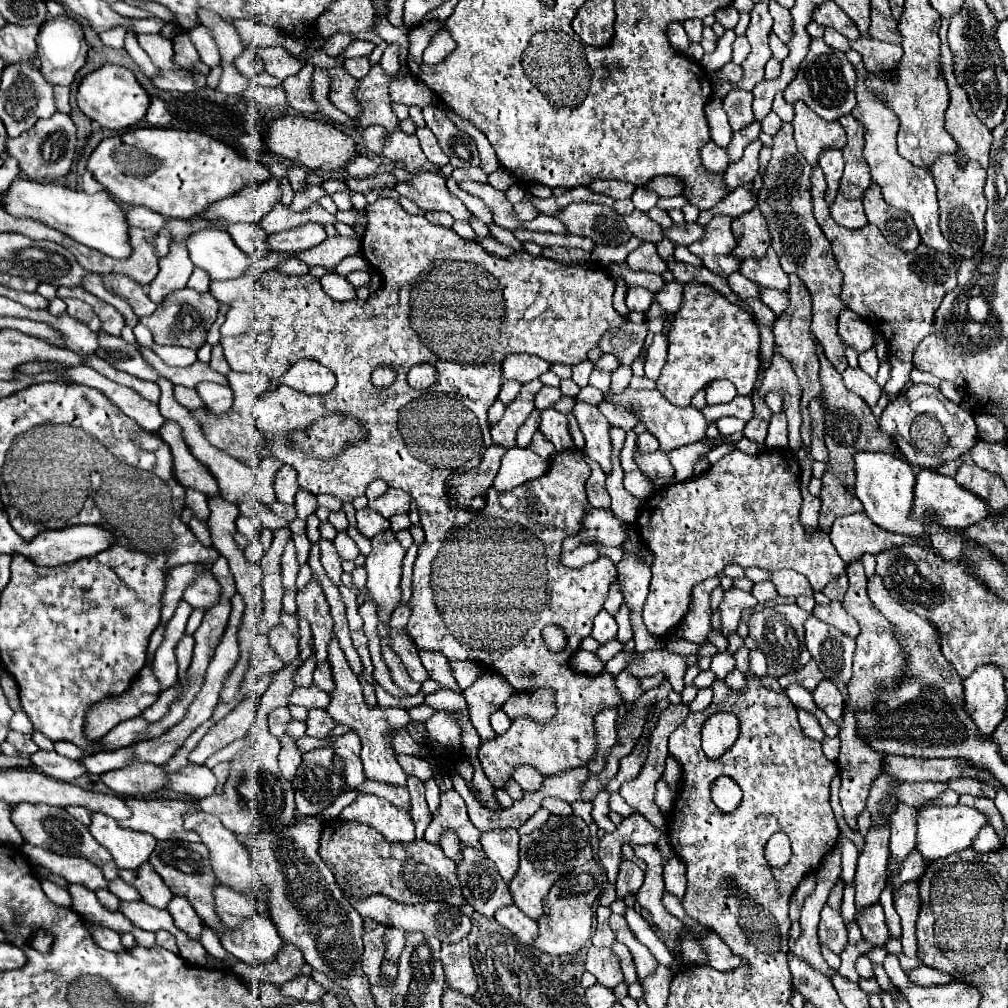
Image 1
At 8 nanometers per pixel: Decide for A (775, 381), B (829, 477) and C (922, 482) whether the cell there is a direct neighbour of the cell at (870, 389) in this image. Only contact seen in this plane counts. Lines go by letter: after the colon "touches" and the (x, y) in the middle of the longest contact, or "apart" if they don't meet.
A: apart
B: touches (853, 391)
C: apart

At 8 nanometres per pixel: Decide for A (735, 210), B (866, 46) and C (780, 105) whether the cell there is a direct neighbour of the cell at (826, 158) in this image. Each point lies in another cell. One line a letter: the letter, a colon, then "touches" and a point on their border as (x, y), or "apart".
A: apart
B: apart
C: apart

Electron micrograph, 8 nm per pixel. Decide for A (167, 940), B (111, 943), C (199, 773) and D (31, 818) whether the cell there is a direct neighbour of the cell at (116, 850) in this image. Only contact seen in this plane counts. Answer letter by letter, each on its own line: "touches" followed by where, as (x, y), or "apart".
A: apart
B: apart
C: apart
D: touches (98, 841)

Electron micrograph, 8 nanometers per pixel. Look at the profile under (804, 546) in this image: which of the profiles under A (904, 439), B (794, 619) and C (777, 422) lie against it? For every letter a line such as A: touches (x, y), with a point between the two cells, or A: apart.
A: apart
B: apart
C: touches (777, 449)

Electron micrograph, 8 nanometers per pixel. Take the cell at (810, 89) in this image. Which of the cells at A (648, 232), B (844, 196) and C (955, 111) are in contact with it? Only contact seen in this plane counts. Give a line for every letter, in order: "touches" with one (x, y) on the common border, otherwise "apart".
A: apart
B: touches (843, 115)
C: apart

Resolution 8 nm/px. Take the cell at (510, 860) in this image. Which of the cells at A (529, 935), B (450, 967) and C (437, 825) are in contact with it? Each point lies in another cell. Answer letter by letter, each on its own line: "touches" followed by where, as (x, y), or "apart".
A: apart
B: apart
C: touches (480, 842)

